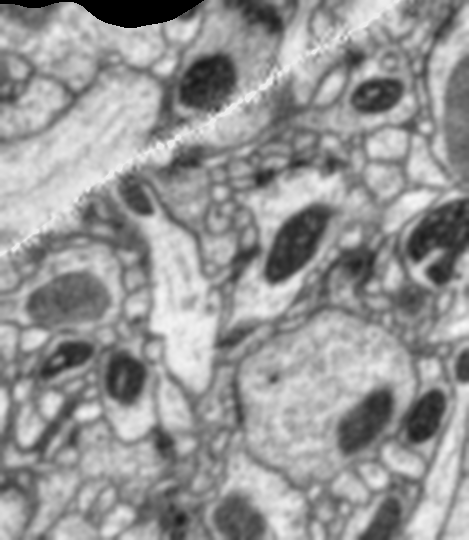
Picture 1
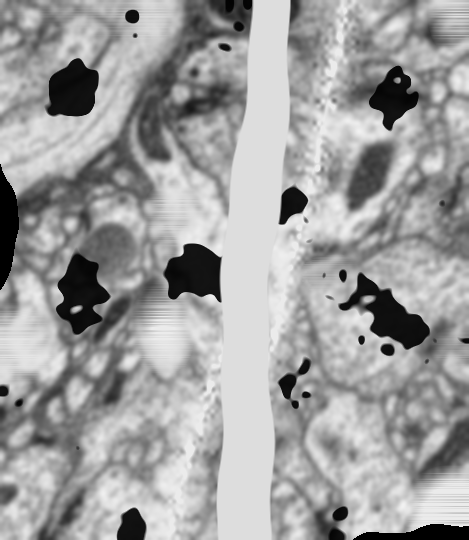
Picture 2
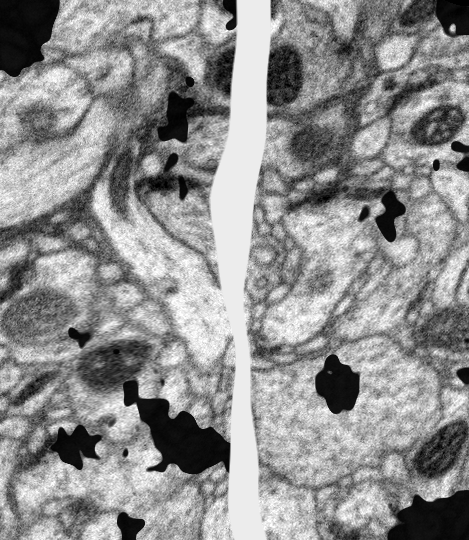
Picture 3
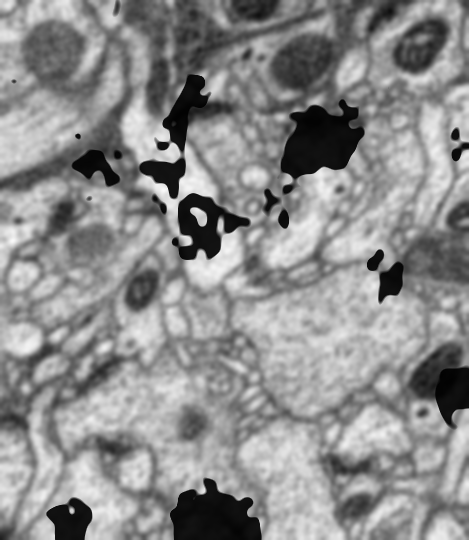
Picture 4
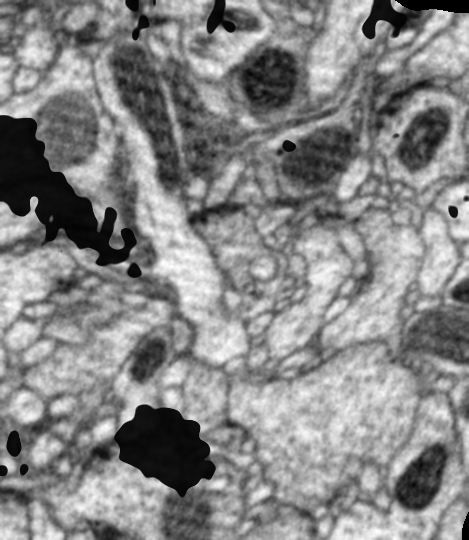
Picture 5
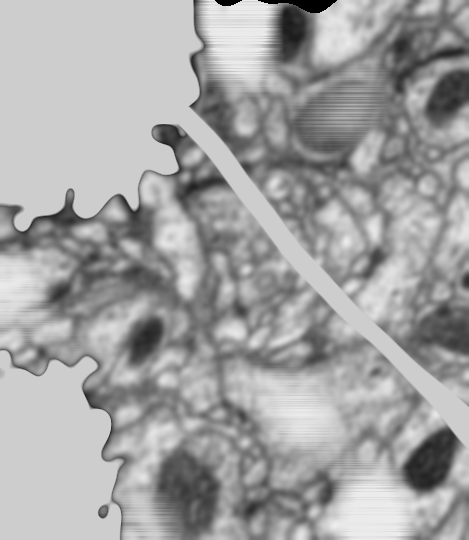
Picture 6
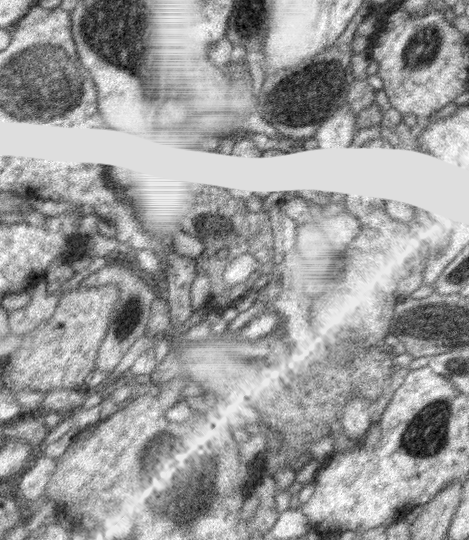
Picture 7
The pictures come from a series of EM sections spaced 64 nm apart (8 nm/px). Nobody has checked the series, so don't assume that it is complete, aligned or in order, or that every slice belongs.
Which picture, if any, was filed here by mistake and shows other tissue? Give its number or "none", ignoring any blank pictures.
none

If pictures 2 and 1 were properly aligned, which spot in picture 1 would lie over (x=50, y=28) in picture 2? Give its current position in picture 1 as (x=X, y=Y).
(x=8, y=80)

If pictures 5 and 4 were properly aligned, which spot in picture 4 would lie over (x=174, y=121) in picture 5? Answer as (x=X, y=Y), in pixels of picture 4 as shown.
(x=174, y=37)

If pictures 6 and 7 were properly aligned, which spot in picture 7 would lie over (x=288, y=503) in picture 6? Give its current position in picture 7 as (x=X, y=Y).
(x=281, y=488)

